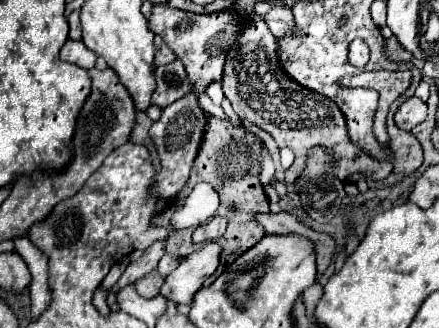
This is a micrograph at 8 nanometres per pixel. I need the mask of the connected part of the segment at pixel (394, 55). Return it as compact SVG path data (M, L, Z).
M395 36L386 40L386 55L391 61L406 62L413 57L412 53L403 49Z

